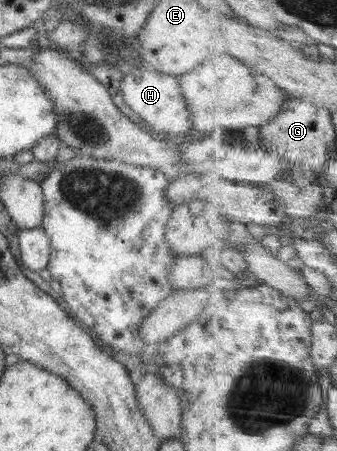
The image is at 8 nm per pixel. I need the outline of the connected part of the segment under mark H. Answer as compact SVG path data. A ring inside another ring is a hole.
M137 66L120 80L120 91L129 106L130 115L133 112L139 114L151 128L167 134L183 134L183 132L193 134L191 113L175 76L167 76L148 67Z

